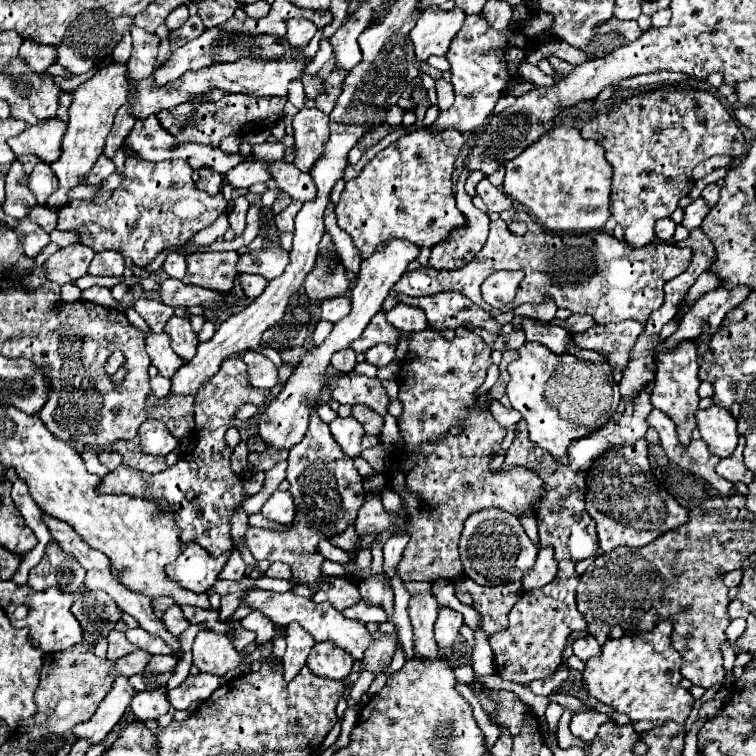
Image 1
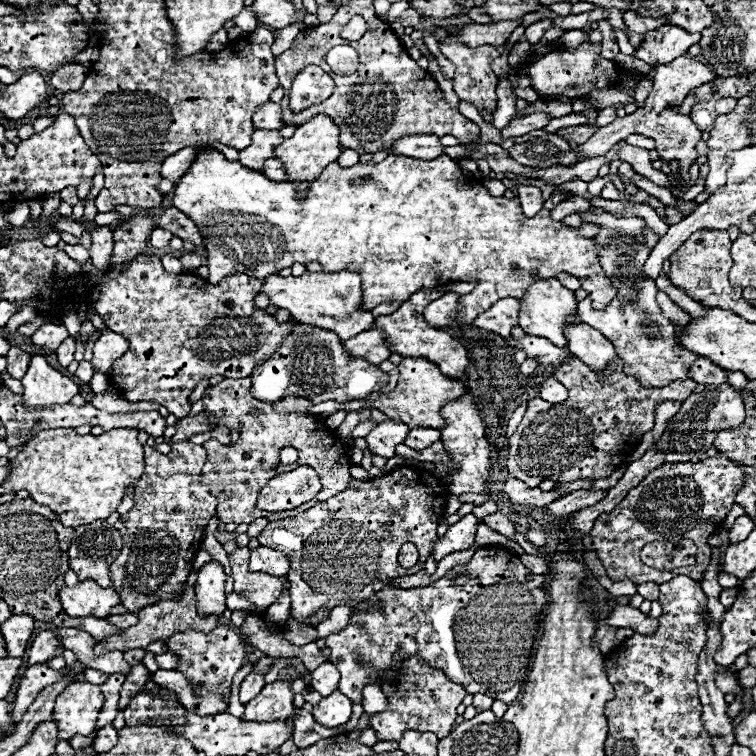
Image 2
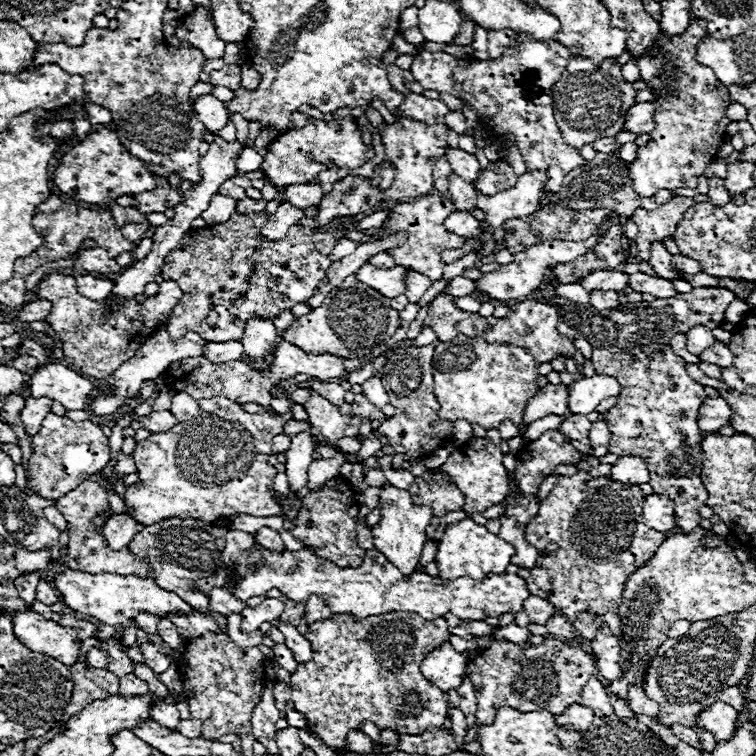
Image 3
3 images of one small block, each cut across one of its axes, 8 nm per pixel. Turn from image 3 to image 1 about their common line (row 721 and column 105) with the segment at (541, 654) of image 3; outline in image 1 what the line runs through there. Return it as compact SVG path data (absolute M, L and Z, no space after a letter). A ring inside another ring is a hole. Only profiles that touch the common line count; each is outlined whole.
M228 358L220 366L218 374L212 376L204 388L200 388L200 396L194 400L194 434L196 446L192 452L184 454L174 466L168 466L160 474L144 474L136 468L124 468L120 464L116 470L106 474L98 484L96 492L102 494L128 494L128 496L144 496L154 500L166 500L172 508L176 508L176 522L180 522L180 540L196 542L204 546L210 556L220 556L232 548L230 538L230 518L246 500L242 478L230 468L232 448L226 444L226 430L232 420L236 420L236 410L244 404L254 404L258 412L266 410L270 398L270 390L252 388L248 384L248 368L244 368L242 358Z

